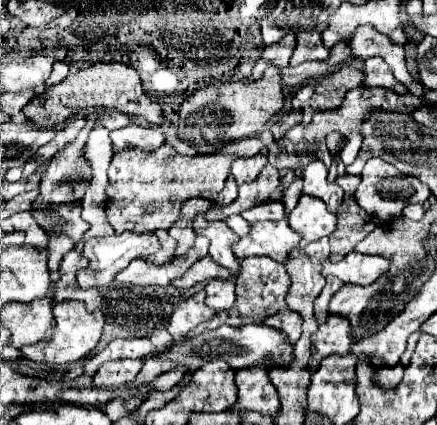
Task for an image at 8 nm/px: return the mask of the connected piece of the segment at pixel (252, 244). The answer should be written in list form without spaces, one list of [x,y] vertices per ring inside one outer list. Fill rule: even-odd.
[[[256,221],[250,225],[250,235],[234,245],[238,259],[250,255],[266,255],[278,263],[286,263],[290,251],[300,243],[302,235],[290,229],[288,221]]]

